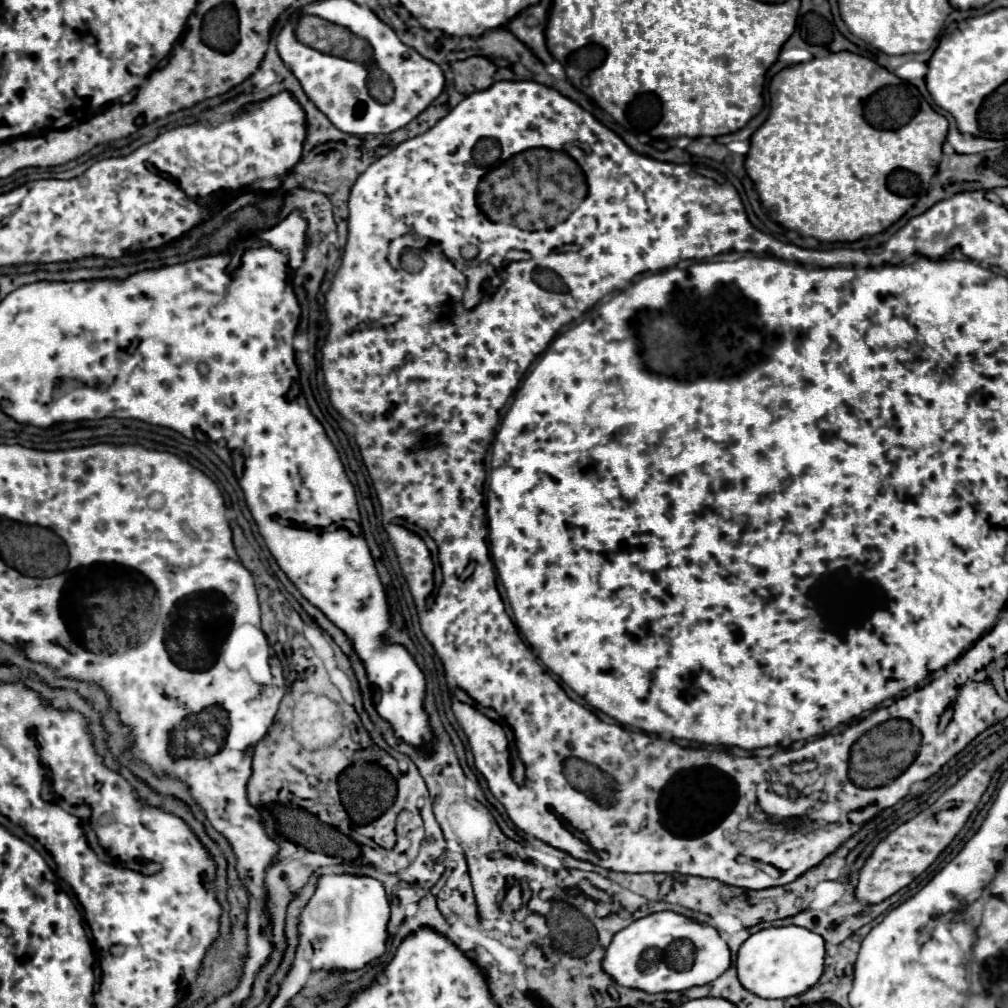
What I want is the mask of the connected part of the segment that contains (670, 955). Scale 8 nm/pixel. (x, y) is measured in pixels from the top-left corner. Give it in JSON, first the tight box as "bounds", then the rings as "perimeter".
{"bounds":[602,911,730,993],"perimeter":[[[660,911],[618,931],[606,949],[602,967],[624,987],[642,987],[648,993],[684,991],[718,979],[730,967],[730,949],[714,927],[674,911]]]}

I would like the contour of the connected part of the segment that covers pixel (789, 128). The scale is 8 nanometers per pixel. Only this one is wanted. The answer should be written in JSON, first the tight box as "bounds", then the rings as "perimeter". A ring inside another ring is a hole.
{"bounds":[744,51,948,243],"perimeter":[[[840,51],[786,67],[772,77],[770,115],[754,131],[744,167],[776,223],[802,237],[852,243],[890,227],[928,191],[946,133],[948,119],[936,113],[914,85],[900,81],[868,57]]]}

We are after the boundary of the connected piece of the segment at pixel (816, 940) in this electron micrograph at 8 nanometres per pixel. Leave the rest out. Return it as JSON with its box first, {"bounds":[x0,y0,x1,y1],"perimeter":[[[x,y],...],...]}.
{"bounds":[736,927,824,999],"perimeter":[[[770,927],[750,935],[736,959],[740,983],[758,997],[786,999],[808,991],[824,971],[824,939],[804,927]]]}

